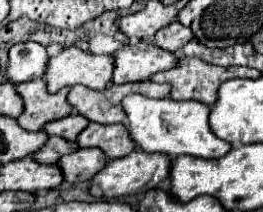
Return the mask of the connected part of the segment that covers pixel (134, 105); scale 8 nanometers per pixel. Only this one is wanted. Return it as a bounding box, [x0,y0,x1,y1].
[122,94,232,158]

